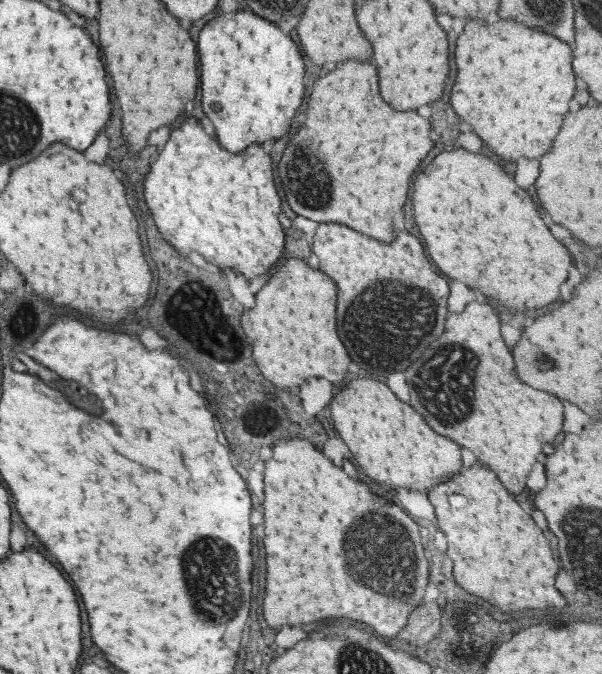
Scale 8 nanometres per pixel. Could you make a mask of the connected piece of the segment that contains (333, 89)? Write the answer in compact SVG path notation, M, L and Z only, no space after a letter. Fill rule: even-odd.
M348 60L342 62L334 72L330 72L328 76L320 78L314 84L314 92L310 94L308 100L308 108L306 108L306 120L304 124L298 128L296 136L288 142L284 156L278 165L278 174L282 180L282 188L286 193L286 198L290 204L290 208L297 214L297 216L304 216L310 218L314 222L338 222L344 226L349 226L357 230L360 234L365 234L374 240L380 242L392 242L394 240L394 214L400 212L406 204L408 198L408 190L410 190L410 182L414 176L414 172L420 168L420 162L428 156L428 152L432 150L434 142L430 140L430 122L426 118L420 118L416 112L396 112L392 110L378 94L378 78L376 78L376 68L358 60Z

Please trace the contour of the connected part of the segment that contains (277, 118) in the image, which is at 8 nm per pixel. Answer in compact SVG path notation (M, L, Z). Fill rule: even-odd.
M236 12L236 14L218 14L212 22L208 22L204 26L204 30L200 32L200 38L198 38L198 52L200 52L200 66L202 66L202 108L208 116L208 120L214 124L216 128L216 136L220 140L220 146L224 150L230 150L230 152L242 152L246 150L248 146L252 144L262 144L266 140L278 140L282 138L286 132L292 130L292 118L296 116L298 108L302 106L302 100L304 100L304 60L300 58L300 52L296 48L296 44L292 42L290 36L284 36L280 32L280 28L264 18L258 18L254 14L248 14L248 12Z

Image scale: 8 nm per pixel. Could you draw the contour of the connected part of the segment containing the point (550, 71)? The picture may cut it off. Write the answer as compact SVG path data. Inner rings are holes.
M468 20L464 34L458 36L454 50L454 64L458 68L458 76L452 88L450 104L464 122L472 124L474 132L502 160L516 162L518 158L538 158L548 152L556 134L560 132L564 116L570 108L570 98L576 90L576 78L570 64L572 50L566 42L560 42L550 34L526 28L520 22L486 24L486 32L482 30L484 28L480 22Z

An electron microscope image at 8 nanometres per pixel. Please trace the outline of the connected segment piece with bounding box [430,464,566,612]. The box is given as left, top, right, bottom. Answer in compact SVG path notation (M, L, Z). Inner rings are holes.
M474 464L460 476L439 484L430 490L430 502L436 508L438 528L448 540L448 556L454 560L454 580L458 586L478 598L494 602L502 612L504 606L554 606L554 610L566 606L564 596L554 588L558 562L552 556L548 538L500 484L494 472ZM460 494L466 494L462 496L466 504L458 504Z

